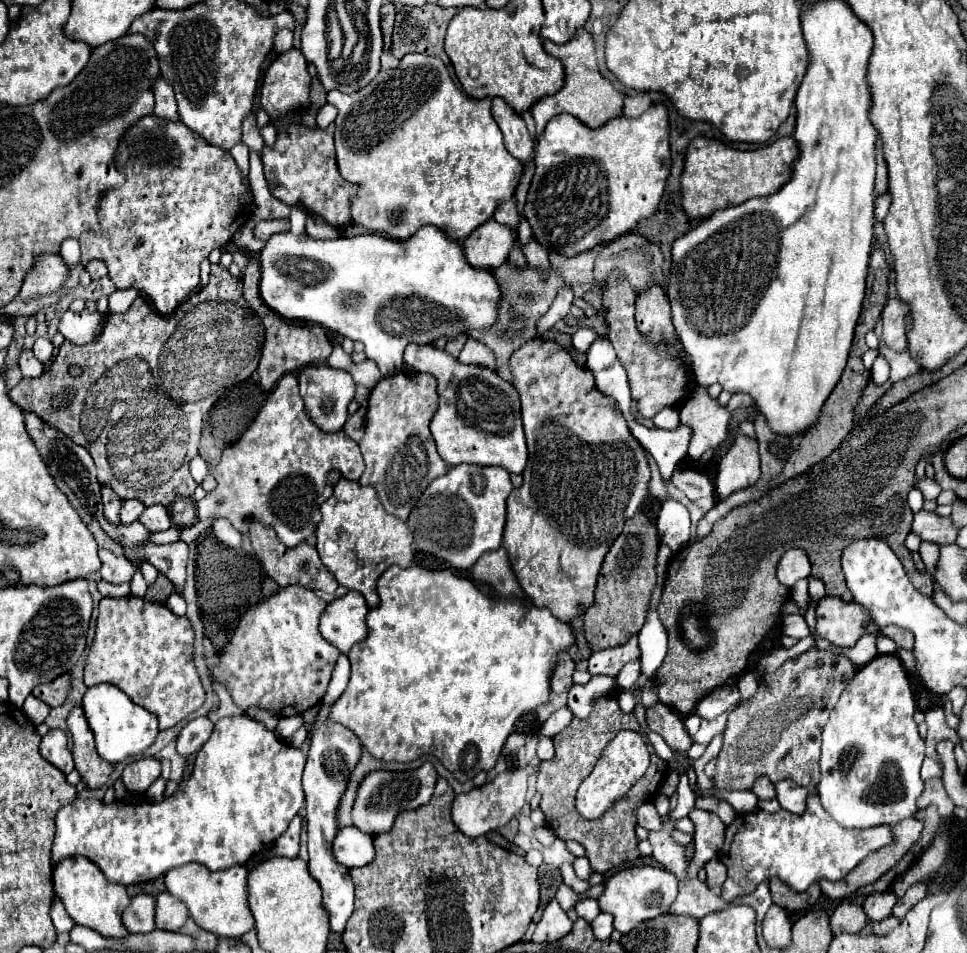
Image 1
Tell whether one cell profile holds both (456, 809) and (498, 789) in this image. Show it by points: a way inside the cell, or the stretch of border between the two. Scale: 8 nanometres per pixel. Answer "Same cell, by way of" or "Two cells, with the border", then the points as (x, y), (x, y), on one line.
Same cell, by way of (476, 801)

